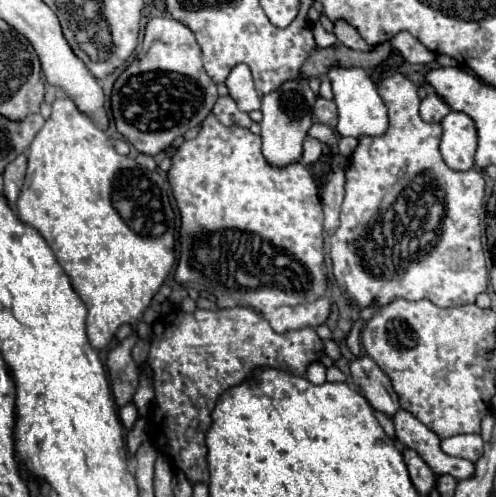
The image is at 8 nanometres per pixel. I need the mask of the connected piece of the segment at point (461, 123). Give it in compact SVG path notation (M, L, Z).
M450 112L442 120L442 142L440 152L444 156L444 162L452 170L470 170L474 166L474 152L478 146L476 136L476 124L474 120L464 112Z

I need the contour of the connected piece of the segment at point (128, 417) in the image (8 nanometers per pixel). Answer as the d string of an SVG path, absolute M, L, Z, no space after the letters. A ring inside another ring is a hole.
M128 402L124 408L120 408L120 420L122 420L122 424L124 424L128 430L134 426L136 418L138 418L138 410L136 410L134 402Z

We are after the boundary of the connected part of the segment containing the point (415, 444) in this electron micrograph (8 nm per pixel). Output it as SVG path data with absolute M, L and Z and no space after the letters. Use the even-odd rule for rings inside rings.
M400 410L394 416L394 426L396 426L396 438L404 446L416 450L424 458L424 462L432 468L432 472L450 474L456 480L466 480L474 476L474 464L470 460L454 458L442 452L440 438L406 410Z

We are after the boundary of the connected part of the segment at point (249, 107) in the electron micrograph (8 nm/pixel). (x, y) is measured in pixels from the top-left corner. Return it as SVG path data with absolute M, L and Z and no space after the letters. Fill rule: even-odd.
M238 64L230 72L230 76L226 78L226 86L228 86L230 96L234 98L234 102L238 104L238 108L242 112L260 110L260 96L254 90L252 74L250 74L250 68L246 64Z

